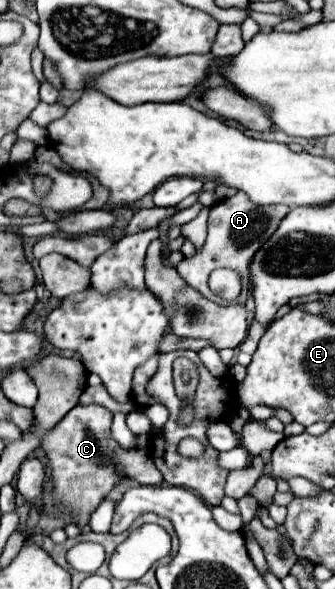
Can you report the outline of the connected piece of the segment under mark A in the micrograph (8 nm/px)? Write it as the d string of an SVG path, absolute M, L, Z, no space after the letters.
M237 192L235 196L231 198L225 198L221 202L217 202L215 206L211 206L209 210L209 234L207 234L207 242L203 246L203 250L195 252L193 258L189 260L183 260L177 264L177 272L181 274L181 278L197 288L203 296L211 298L213 302L221 302L207 286L207 278L209 278L209 272L213 272L215 268L231 268L235 272L239 272L241 276L241 284L243 284L243 292L241 296L235 300L235 302L245 302L245 296L247 296L247 290L249 290L249 272L247 272L247 266L253 258L253 252L273 234L273 230L279 226L279 222L287 216L289 212L289 206L285 204L273 204L273 206L257 206L255 202L251 202L247 198L245 192Z

